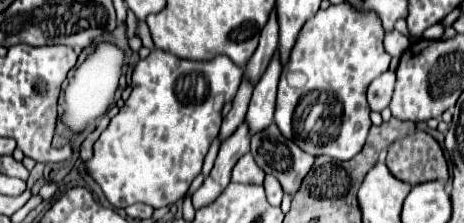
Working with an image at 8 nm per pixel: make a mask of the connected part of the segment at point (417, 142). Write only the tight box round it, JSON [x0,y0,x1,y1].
[386,131,448,185]

